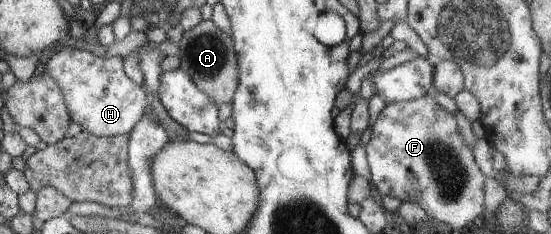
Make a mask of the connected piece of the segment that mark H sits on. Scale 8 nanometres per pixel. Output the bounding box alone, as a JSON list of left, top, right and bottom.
[45,46,147,137]

